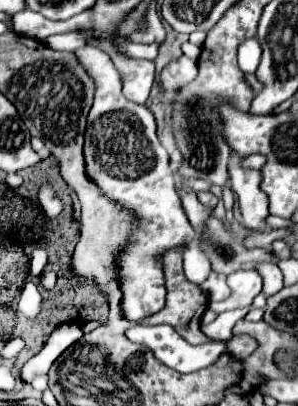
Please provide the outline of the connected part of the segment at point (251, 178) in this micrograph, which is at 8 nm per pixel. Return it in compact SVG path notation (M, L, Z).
M231 155L229 175L233 193L237 195L243 213L243 225L251 231L267 231L265 219L269 217L269 211L267 197L263 195L263 191L259 191L259 171L241 171L239 163L241 159L237 155Z

